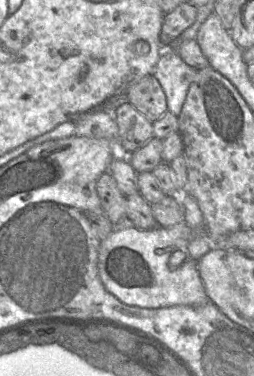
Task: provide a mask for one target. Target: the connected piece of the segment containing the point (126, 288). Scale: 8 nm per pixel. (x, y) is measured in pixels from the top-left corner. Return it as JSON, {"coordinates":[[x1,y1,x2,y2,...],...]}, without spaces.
{"coordinates":[[185,222,150,230,132,225,116,227,101,241,98,255,99,276,108,292,125,304,143,308,199,307,210,302,199,274,198,261,188,258,178,268,170,268,168,264,173,252,186,249,194,237,204,230,194,231]]}

